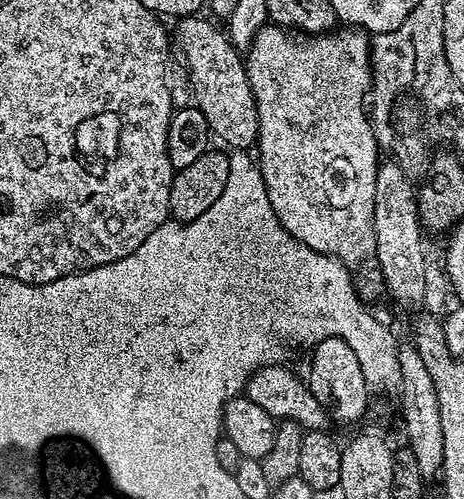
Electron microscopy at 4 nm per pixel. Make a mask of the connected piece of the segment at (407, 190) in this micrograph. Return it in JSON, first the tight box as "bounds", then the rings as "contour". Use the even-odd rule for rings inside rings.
{"bounds":[374,163,426,304],"contour":[[[379,163],[374,195],[374,237],[378,246],[376,261],[382,267],[391,298],[402,304],[418,304],[426,296],[426,248],[422,245],[424,229],[418,218],[416,188],[409,180],[407,172],[398,164]]]}

